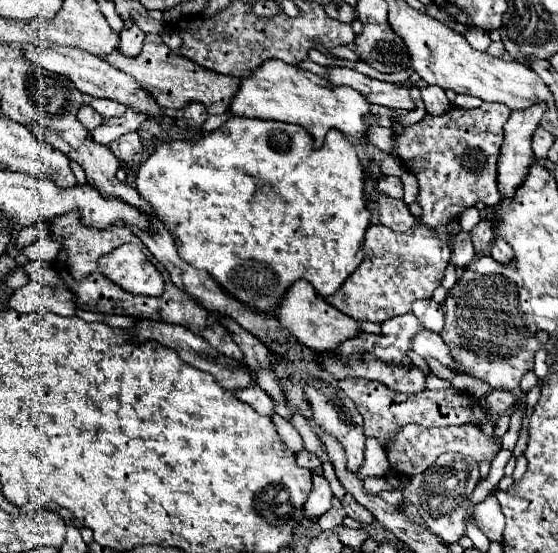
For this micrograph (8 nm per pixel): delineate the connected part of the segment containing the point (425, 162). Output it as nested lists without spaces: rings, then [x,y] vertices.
[[[483,103],[477,109],[461,109],[451,105],[443,115],[427,113],[415,125],[401,125],[401,131],[393,131],[393,155],[405,165],[409,173],[413,173],[419,181],[417,203],[421,205],[423,213],[417,223],[427,225],[435,231],[435,235],[443,241],[451,239],[449,225],[461,217],[463,211],[483,203],[485,207],[495,207],[501,201],[499,183],[497,183],[497,159],[503,145],[503,123],[509,119],[511,109],[501,103]]]

